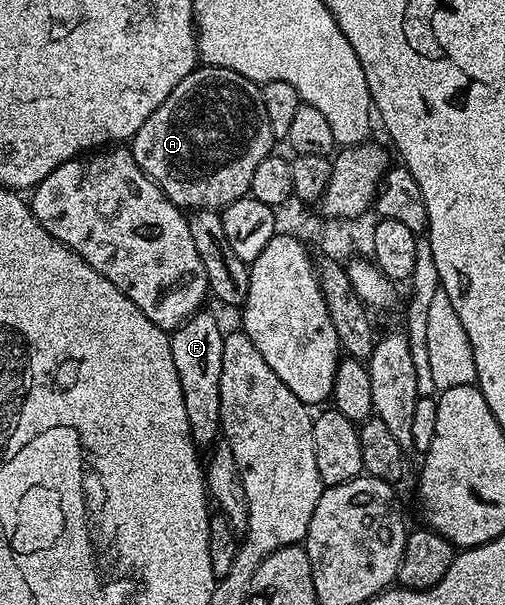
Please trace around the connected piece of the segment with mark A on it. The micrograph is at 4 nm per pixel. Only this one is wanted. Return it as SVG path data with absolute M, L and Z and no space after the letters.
M207 65L197 66L195 71L182 77L182 81L178 81L178 85L174 85L170 97L166 97L166 101L162 101L162 105L158 105L158 109L154 109L154 113L150 113L150 117L146 117L146 121L142 121L142 129L138 129L138 133L133 135L130 140L130 150L134 161L138 161L138 169L142 169L142 173L146 173L146 177L154 180L162 189L162 193L166 193L169 201L181 209L223 209L234 201L245 198L250 192L250 181L254 181L254 169L258 169L258 164L266 156L273 154L274 147L272 146L274 146L274 140L270 129L270 117L266 117L266 105L262 101L260 87L253 79L242 77L242 73L234 73L225 67Z

